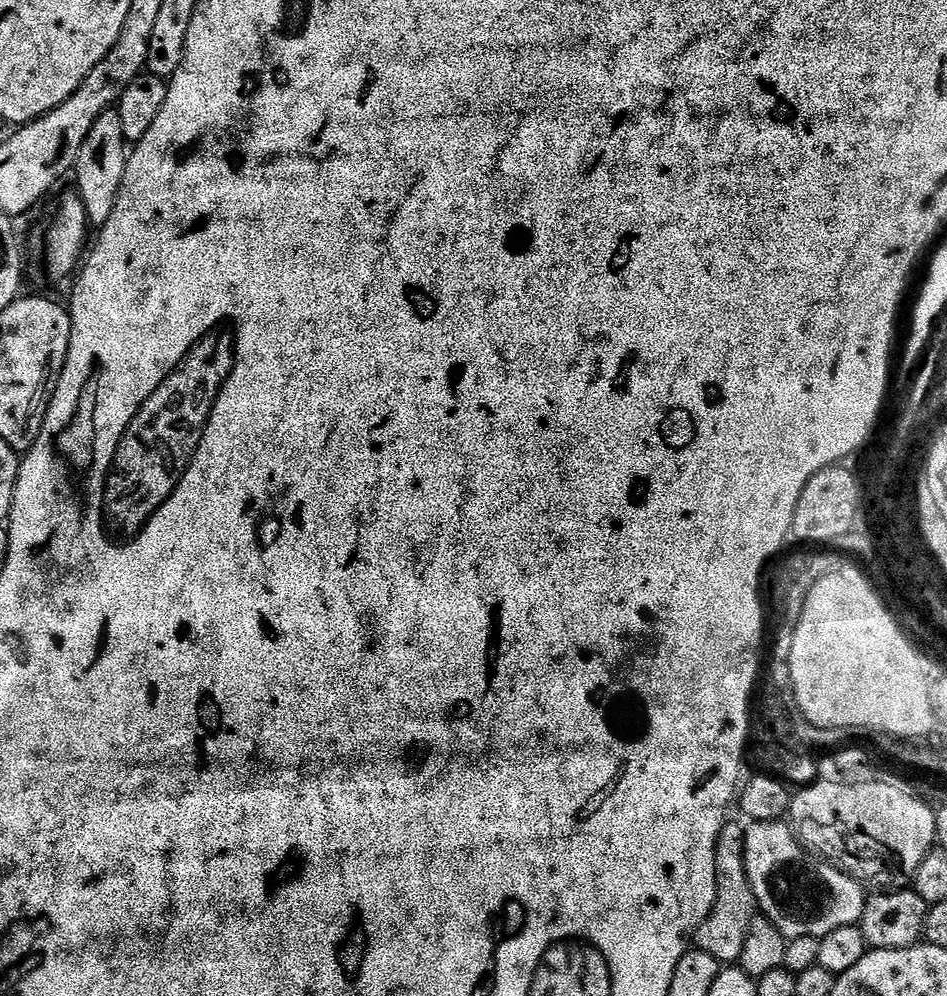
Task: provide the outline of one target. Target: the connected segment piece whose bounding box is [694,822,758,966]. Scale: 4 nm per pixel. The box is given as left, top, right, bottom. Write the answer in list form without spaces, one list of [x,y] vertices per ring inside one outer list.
[[[725,822],[718,834],[718,842],[714,850],[714,874],[716,875],[716,897],[710,914],[696,928],[694,944],[699,951],[710,954],[710,958],[720,961],[721,965],[732,966],[742,954],[742,946],[746,943],[746,930],[750,930],[750,922],[758,915],[756,895],[750,886],[750,878],[746,874],[744,861],[745,825]]]

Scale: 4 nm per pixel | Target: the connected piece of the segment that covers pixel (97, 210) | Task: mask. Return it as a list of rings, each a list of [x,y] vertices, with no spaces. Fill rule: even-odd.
[[[108,109],[90,128],[90,133],[87,134],[86,141],[79,151],[74,169],[76,191],[86,208],[89,225],[101,228],[109,220],[121,190],[121,182],[125,178],[129,155],[128,141],[122,134],[119,111]]]

